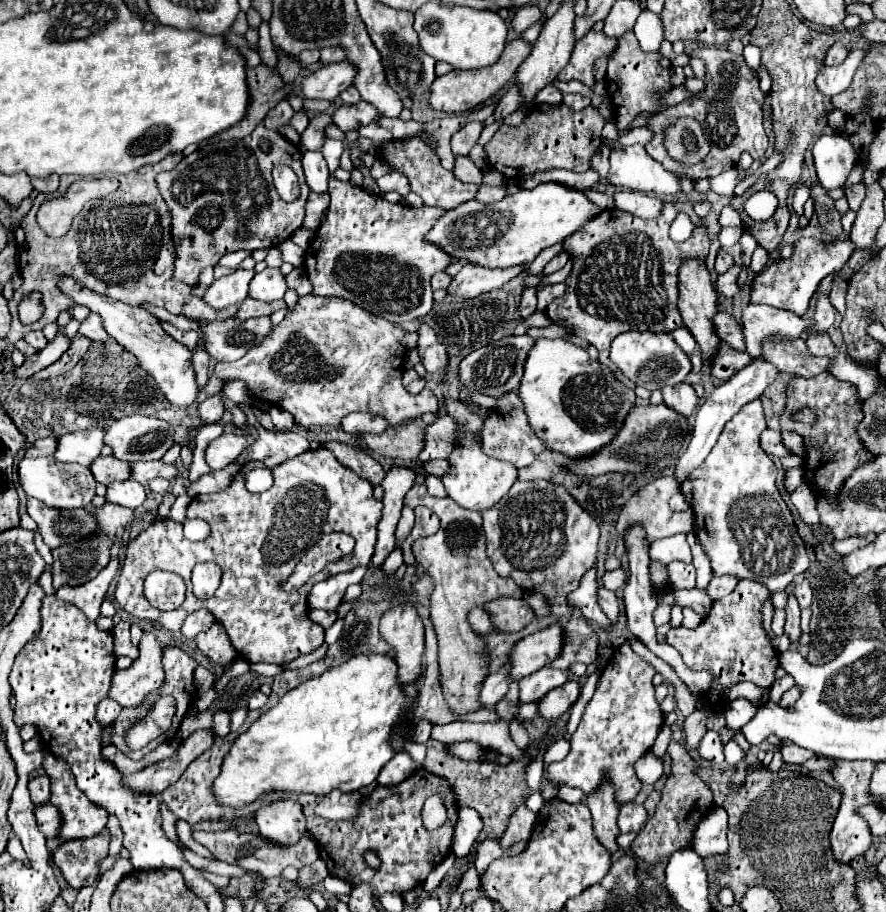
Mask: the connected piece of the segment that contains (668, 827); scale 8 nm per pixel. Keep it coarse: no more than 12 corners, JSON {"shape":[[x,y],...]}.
{"shape":[[670,742],[662,800],[630,846],[646,866],[692,848],[714,794]]}

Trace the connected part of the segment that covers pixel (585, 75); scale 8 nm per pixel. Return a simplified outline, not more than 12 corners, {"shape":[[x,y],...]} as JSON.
{"shape":[[586,34],[558,80],[594,86],[594,64],[610,58],[618,38]]}

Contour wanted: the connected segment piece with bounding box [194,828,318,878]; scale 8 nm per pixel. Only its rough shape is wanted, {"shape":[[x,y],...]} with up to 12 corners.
{"shape":[[194,832],[216,860],[262,878],[318,858],[304,834],[294,846],[274,846],[260,834]]}

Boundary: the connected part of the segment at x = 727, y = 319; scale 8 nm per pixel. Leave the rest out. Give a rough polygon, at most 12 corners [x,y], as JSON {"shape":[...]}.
{"shape":[[728,312],[714,316],[718,336],[746,350],[742,324]]}

